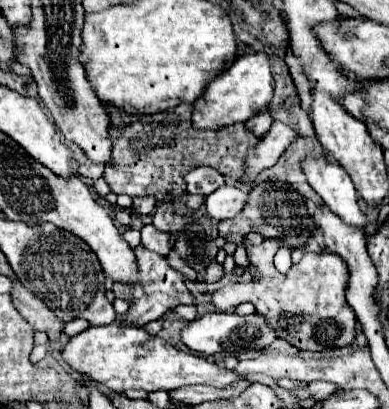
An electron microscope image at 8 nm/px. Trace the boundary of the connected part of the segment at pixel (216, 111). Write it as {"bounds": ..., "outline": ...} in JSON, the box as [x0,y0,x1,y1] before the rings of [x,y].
{"bounds":[192,52,274,130],"outline":[[[264,52],[240,56],[230,68],[226,68],[222,74],[206,84],[202,98],[194,102],[192,126],[196,126],[196,130],[220,130],[236,122],[246,122],[248,118],[256,116],[260,108],[268,106],[268,102],[272,100],[272,92],[274,86],[270,58]]]}

